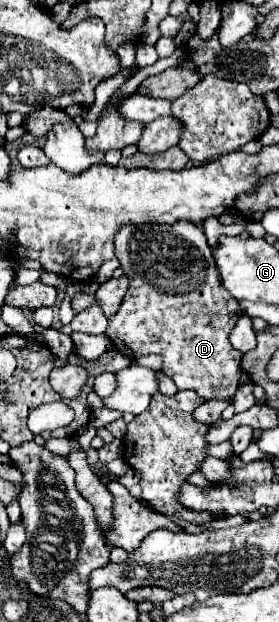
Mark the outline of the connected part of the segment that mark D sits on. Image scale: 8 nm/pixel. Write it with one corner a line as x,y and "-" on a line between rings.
124,225
114,237
114,251
126,277
130,279
128,293
118,313
108,319
106,327
106,335
114,341
116,349
130,359
158,353
164,357
162,373
168,375
178,389
192,389
206,401
232,399
238,389
236,369
240,367
242,353
230,345
228,335
242,311
238,301
228,295
218,277
212,249
208,249
202,225

